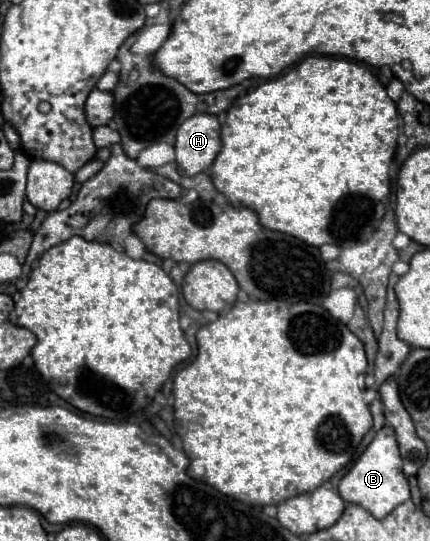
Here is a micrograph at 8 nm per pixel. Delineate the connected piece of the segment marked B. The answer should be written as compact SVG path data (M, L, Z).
M383 427L371 445L363 451L363 455L355 461L349 473L339 481L339 495L347 503L357 503L365 507L375 519L383 519L389 515L397 505L405 503L409 495L409 483L403 475L403 463L399 457L399 447L395 441L395 431L391 427Z

